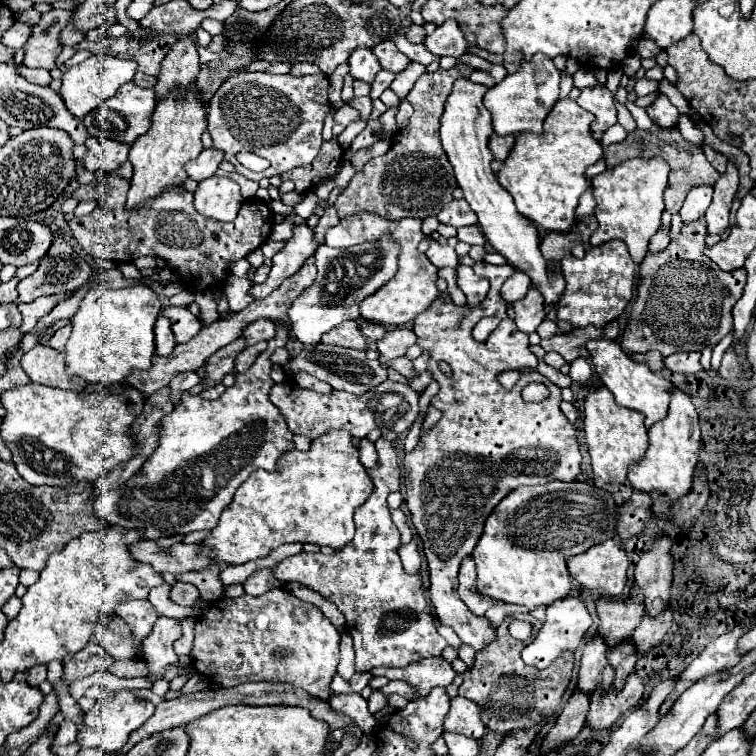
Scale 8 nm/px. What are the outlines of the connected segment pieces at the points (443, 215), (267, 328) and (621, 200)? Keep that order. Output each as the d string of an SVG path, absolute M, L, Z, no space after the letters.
M454 198L450 204L446 204L446 208L442 208L442 210L440 210L438 220L440 220L440 222L444 222L444 224L452 224L452 226L456 226L456 228L476 224L474 210L466 204L466 200L464 200L464 198L460 198L460 200L456 200L456 198Z
M260 318L260 320L252 322L244 330L244 336L248 340L248 346L252 346L252 344L256 344L260 340L270 340L274 334L276 334L276 326L272 324L272 320L266 320L266 318Z
M630 158L612 170L606 170L590 180L594 188L594 216L598 228L594 230L590 244L600 246L606 240L622 240L636 264L646 256L650 238L660 228L660 218L664 212L664 190L668 186L668 164L662 158Z

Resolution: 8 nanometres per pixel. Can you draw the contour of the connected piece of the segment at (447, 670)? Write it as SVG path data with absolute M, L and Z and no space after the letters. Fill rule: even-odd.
M442 656L438 658L426 658L410 664L408 668L374 668L374 676L388 676L390 680L404 680L412 686L416 686L418 696L426 696L436 686L448 686L452 684L456 672L448 660Z

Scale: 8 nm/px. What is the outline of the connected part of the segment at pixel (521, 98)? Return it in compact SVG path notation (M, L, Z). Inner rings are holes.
M536 54L532 56L530 62L522 62L516 74L508 74L502 82L492 86L484 96L484 106L492 112L494 132L498 136L508 134L518 136L522 132L542 134L542 122L556 104L558 94L560 94L560 72L556 70L550 58L546 58L544 54Z

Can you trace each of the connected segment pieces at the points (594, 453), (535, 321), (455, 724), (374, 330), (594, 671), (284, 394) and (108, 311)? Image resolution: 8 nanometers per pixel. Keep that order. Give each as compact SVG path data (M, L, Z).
M598 388L586 396L584 402L584 432L586 444L592 458L594 484L606 490L620 488L626 482L628 470L642 460L648 448L648 432L644 428L642 412L622 408L606 388Z
M530 286L528 294L526 294L522 300L514 302L512 308L514 308L514 312L516 312L516 318L514 318L516 326L518 326L522 332L526 332L526 334L534 332L534 330L538 328L538 324L546 318L542 294L540 294L534 286Z
M454 696L450 700L450 710L444 718L446 732L458 732L468 738L482 738L486 728L480 720L480 708L468 698Z
M358 318L358 324L360 324L360 328L362 328L362 334L364 334L370 342L378 342L378 340L382 340L382 336L386 336L386 332L388 332L382 324L366 322L366 320L362 320L362 318Z
M594 636L584 650L582 650L582 660L580 660L580 670L578 670L578 692L586 692L592 696L596 690L608 690L614 680L614 670L606 660L606 644L600 636Z
M286 378L282 384L274 384L270 390L270 400L278 406L282 416L286 418L288 430L298 436L306 436L310 440L316 440L318 436L326 434L332 428L346 428L354 438L368 436L370 430L378 428L382 432L394 430L404 432L412 426L412 422L418 416L418 398L420 394L408 384L408 382L392 382L386 380L378 388L364 392L362 396L346 394L346 392L330 392L330 394L318 394L312 390L300 388L294 378Z
M146 284L110 290L98 286L90 290L72 318L72 334L66 342L66 366L70 374L90 384L114 388L130 376L132 370L150 370L154 344L154 322L162 310L158 294Z

